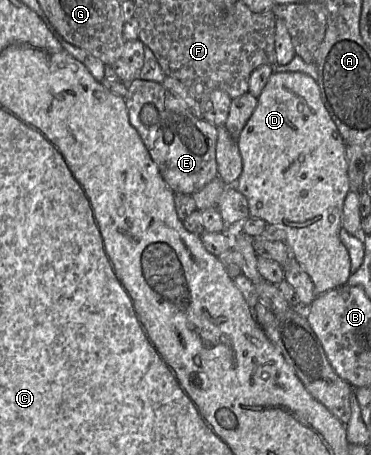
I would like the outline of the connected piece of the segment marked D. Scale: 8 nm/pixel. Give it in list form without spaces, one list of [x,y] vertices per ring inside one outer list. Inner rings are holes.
[[[273,72],[236,142],[242,159],[242,172],[234,186],[246,197],[249,216],[284,229],[286,244],[310,276],[316,296],[347,284],[351,261],[339,237],[344,200],[350,191],[347,145],[324,106],[317,81],[302,72]]]

